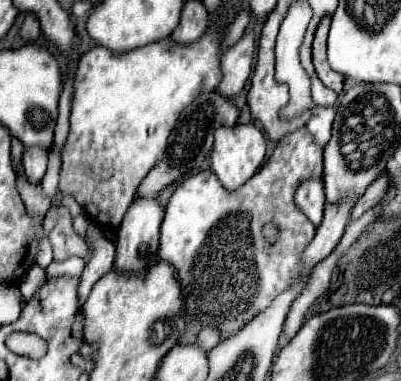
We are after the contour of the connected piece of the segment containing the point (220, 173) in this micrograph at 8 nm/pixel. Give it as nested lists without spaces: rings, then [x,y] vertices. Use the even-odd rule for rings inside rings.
[[[235,124],[233,128],[219,128],[219,132],[215,132],[215,144],[211,152],[211,170],[215,170],[215,176],[223,184],[223,188],[237,190],[259,170],[265,158],[265,148],[267,138],[253,124]]]

